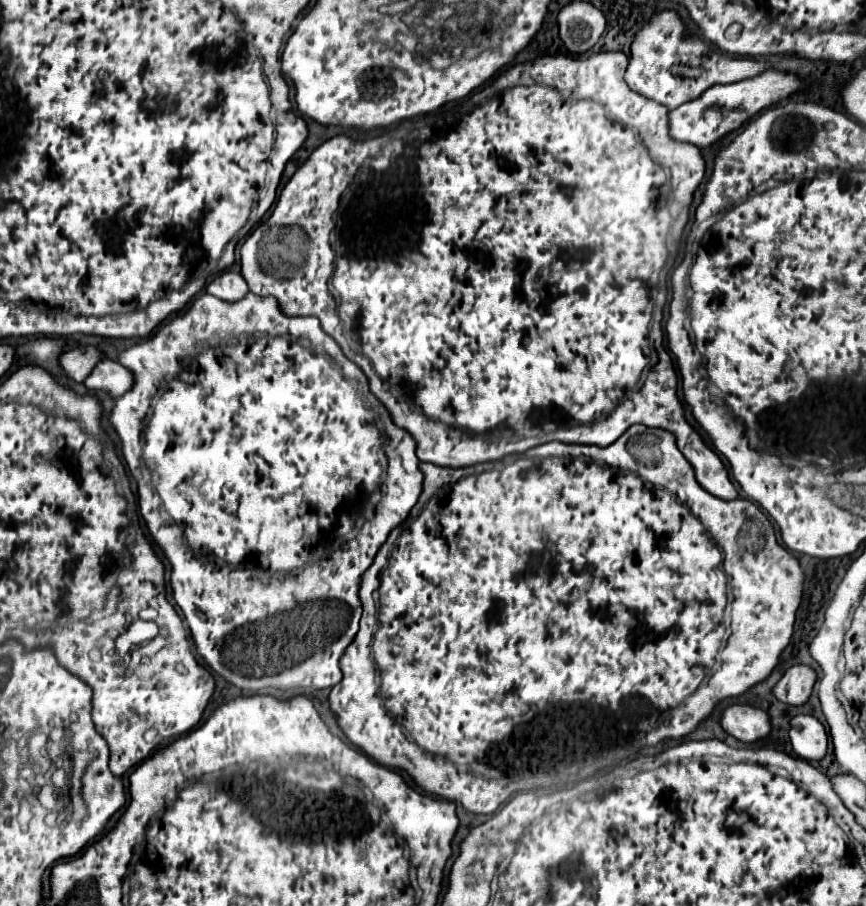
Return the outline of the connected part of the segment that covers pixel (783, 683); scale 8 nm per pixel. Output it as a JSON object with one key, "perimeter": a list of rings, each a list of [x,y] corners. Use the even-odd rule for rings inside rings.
{"perimeter":[[[793,666],[789,668],[781,680],[773,686],[773,696],[789,706],[801,706],[809,700],[813,684],[815,684],[815,670],[809,666]]]}

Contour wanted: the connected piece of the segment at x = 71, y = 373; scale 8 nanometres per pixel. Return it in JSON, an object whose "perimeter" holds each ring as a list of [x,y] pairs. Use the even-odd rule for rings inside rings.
{"perimeter":[[[75,348],[69,350],[65,354],[59,356],[59,366],[65,378],[73,380],[73,382],[83,382],[83,378],[87,378],[87,374],[93,370],[93,366],[101,360],[101,354],[93,348]]]}

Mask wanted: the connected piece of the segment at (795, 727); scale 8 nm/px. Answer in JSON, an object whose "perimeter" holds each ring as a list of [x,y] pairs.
{"perimeter":[[[797,714],[791,720],[789,738],[795,754],[803,760],[821,760],[827,752],[827,732],[815,716]]]}

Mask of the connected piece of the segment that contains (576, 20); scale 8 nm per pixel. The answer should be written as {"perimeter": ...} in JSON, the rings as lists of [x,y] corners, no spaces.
{"perimeter":[[[587,2],[567,4],[559,16],[559,36],[569,54],[581,56],[589,52],[605,32],[605,16]]]}

